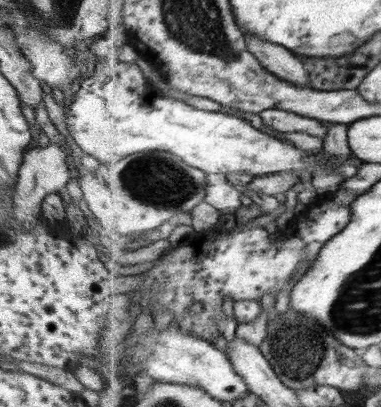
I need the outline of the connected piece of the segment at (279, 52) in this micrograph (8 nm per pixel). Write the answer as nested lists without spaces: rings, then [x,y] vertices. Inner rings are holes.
[[[248,30],[244,32],[247,38],[247,46],[268,71],[283,80],[298,84],[302,88],[311,87],[309,69],[304,63],[298,61],[293,50],[260,39]]]

